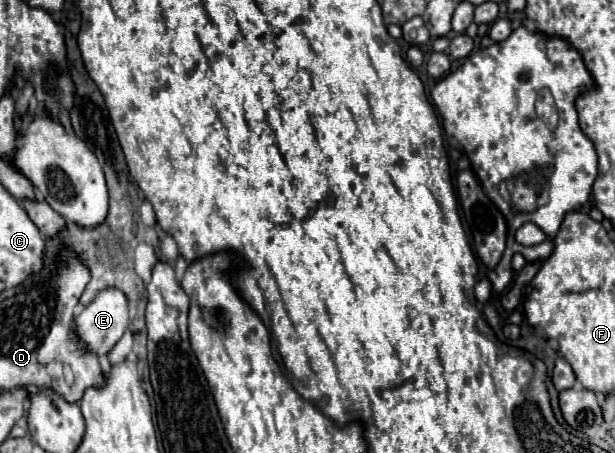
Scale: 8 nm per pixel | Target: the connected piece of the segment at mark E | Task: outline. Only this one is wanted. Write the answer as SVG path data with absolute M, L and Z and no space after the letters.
M118 288L98 292L98 296L76 314L74 326L90 352L98 356L108 354L130 326L126 294Z

